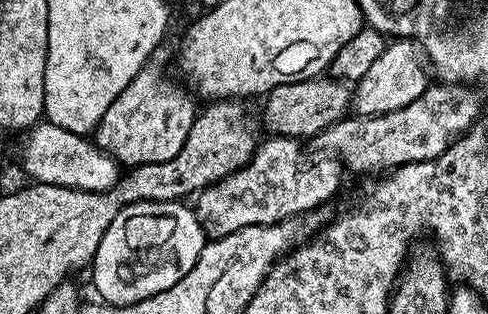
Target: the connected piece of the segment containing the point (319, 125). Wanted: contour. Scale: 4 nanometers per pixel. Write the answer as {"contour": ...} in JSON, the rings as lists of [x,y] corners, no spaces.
{"contour":[[[330,77],[302,79],[277,85],[268,91],[261,111],[261,123],[272,136],[280,139],[314,140],[316,135],[348,114],[353,103],[353,91],[346,82]]]}

